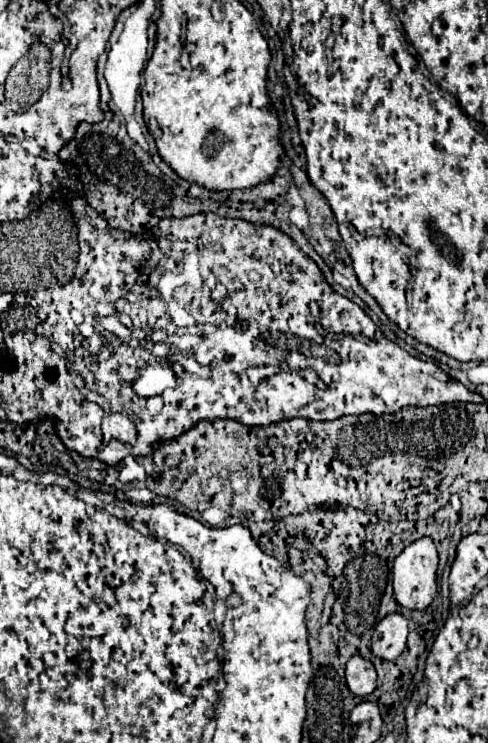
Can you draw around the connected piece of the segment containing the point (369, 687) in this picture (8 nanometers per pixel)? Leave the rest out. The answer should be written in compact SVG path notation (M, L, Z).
M352 656L346 664L346 684L354 696L368 696L376 688L376 670L362 656Z

